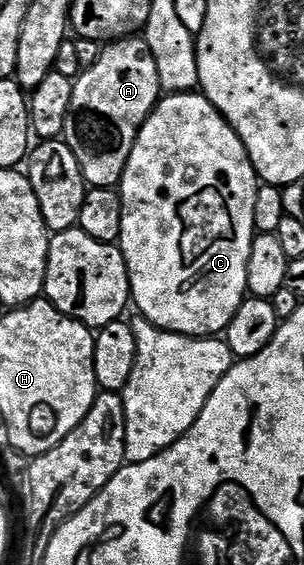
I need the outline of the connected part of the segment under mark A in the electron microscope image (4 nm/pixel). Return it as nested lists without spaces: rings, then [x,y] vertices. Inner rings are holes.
[[[145,39],[109,42],[103,48],[100,59],[96,59],[92,67],[83,69],[78,74],[74,81],[72,103],[66,116],[64,140],[72,155],[76,155],[76,163],[80,163],[80,171],[89,188],[113,189],[121,186],[128,155],[132,155],[132,147],[140,135],[142,124],[158,108],[162,96],[160,75],[156,75],[156,59],[152,59],[152,51]]]

